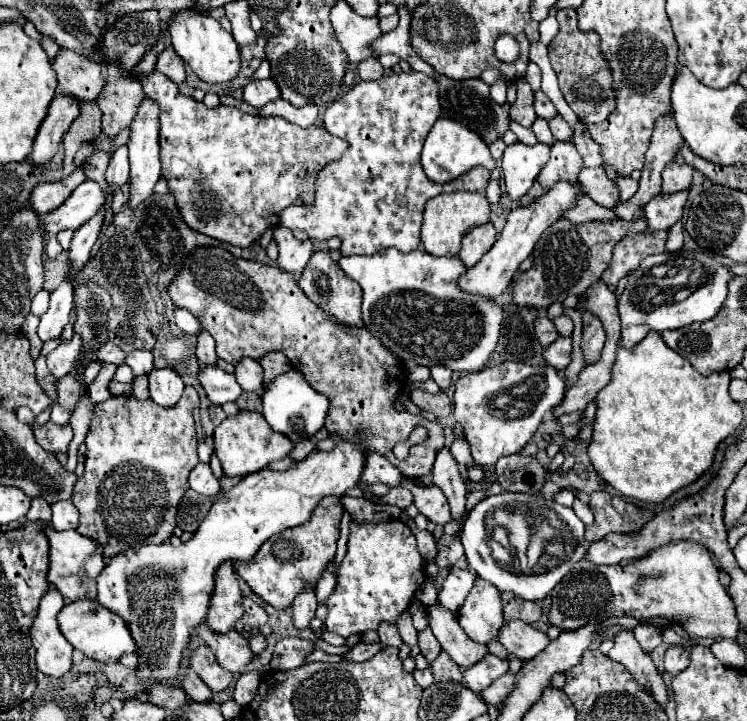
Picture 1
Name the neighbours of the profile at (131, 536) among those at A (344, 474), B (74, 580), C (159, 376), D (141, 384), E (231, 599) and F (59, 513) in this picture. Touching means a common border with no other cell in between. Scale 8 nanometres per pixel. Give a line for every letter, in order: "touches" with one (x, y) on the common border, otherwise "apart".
A: touches (125, 549)
B: touches (94, 540)
C: touches (172, 405)
D: touches (138, 399)
E: apart
F: touches (78, 512)

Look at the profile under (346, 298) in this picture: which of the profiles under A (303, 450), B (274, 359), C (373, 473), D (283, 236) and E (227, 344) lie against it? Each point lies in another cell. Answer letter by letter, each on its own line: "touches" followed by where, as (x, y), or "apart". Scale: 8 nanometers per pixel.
A: apart
B: apart
C: apart
D: touches (306, 265)
E: touches (323, 308)

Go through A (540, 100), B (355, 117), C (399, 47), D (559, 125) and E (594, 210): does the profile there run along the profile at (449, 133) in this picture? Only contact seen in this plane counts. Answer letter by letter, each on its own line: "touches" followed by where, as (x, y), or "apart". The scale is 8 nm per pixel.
A: apart
B: touches (452, 179)
C: apart
D: apart
E: apart

